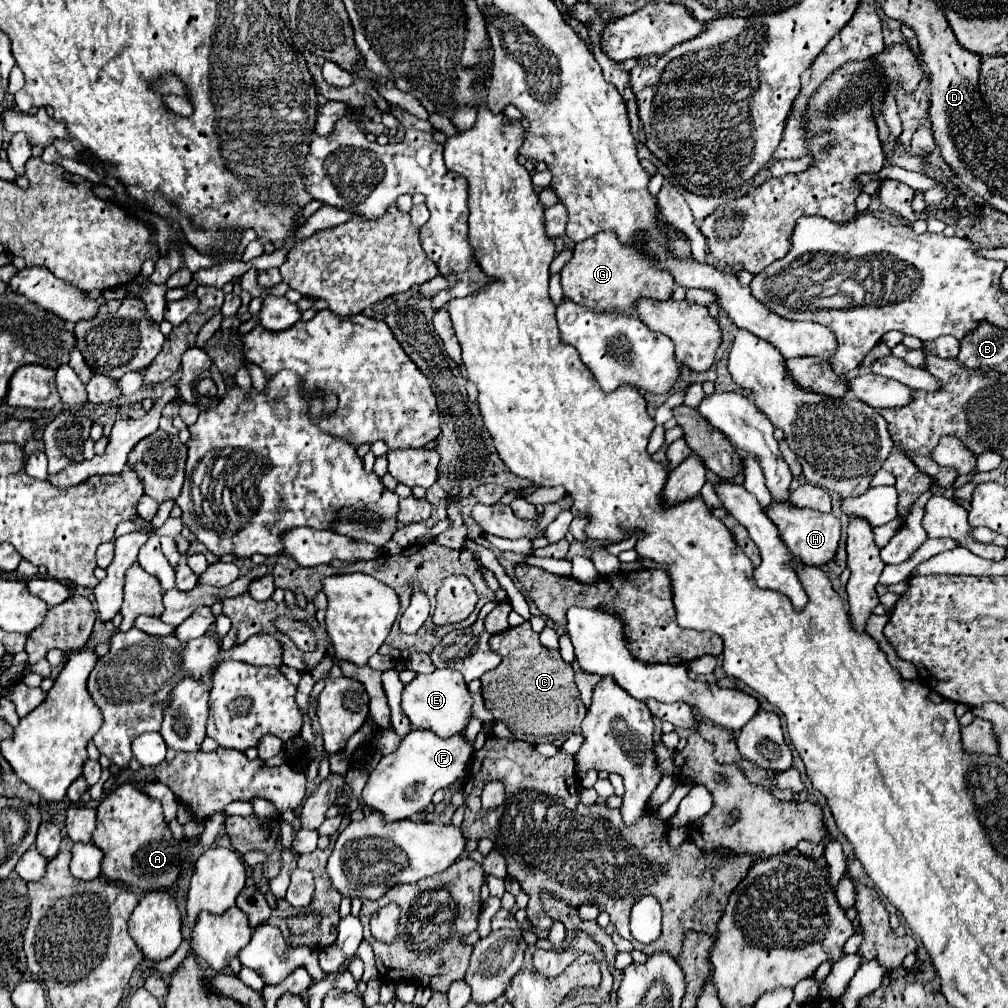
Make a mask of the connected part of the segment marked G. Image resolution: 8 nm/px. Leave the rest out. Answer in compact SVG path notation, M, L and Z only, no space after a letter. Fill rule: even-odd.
M603 230L575 246L571 262L561 272L561 286L565 298L593 312L633 314L635 302L639 298L669 300L675 288L675 280L669 272L655 268L633 246L623 246L615 232Z

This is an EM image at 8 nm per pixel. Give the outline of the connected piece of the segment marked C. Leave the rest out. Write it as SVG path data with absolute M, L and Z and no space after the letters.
M529 622L495 634L491 638L491 648L503 656L503 662L499 668L481 676L485 706L493 712L495 720L509 726L517 740L529 744L553 742L561 746L569 734L579 730L587 714L573 680L573 668L563 662L559 650L541 646L539 634L531 630Z

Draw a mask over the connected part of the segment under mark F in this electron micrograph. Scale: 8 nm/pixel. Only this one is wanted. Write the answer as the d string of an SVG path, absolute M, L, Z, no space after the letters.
M429 730L409 732L393 754L381 758L363 788L363 802L383 816L383 822L407 820L423 812L437 790L447 788L455 778L463 778L471 762L473 748L467 744L463 734L451 738L439 738Z

